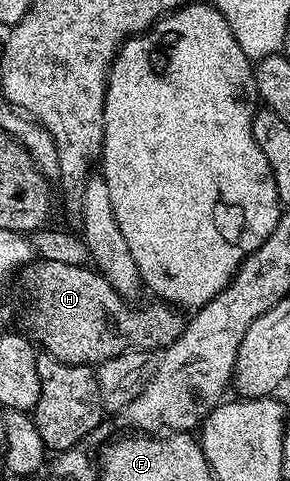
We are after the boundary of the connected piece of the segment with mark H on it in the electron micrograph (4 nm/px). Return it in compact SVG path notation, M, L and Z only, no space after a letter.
M37 259L20 270L19 281L20 277L26 291L29 292L29 310L25 313L26 327L24 326L29 340L34 346L40 347L44 352L68 365L96 367L115 355L123 355L136 349L164 351L185 331L187 317L180 308L160 299L150 300L150 305L137 306L139 304L121 297L119 291L93 267Z

